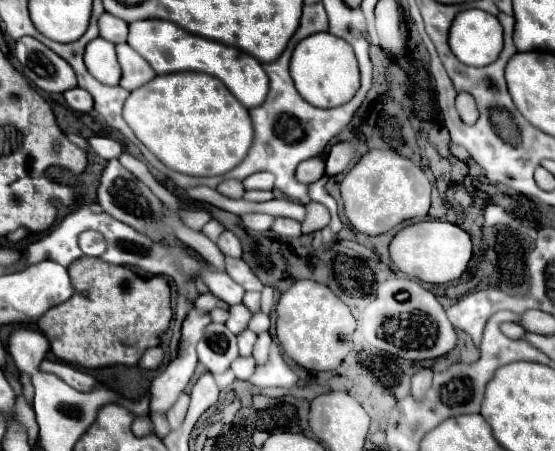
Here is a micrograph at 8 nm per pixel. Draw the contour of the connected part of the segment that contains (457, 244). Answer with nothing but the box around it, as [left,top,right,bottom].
[391,221,471,283]

